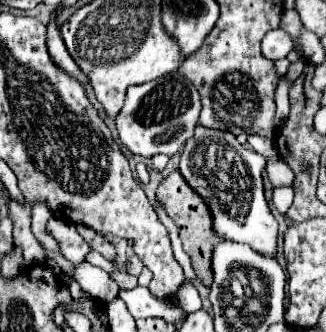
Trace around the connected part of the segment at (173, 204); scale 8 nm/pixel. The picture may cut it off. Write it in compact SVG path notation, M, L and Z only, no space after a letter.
M178 170L162 180L162 184L156 190L156 196L162 200L164 210L178 226L184 252L192 260L192 268L200 276L202 284L210 286L212 284L212 248L218 242L224 242L224 238L220 238L220 236L216 236L216 232L212 232L212 212L208 212L208 204L204 204L204 198L198 196L198 192L192 192L192 188L188 188L188 182L184 182L184 178L180 176Z

